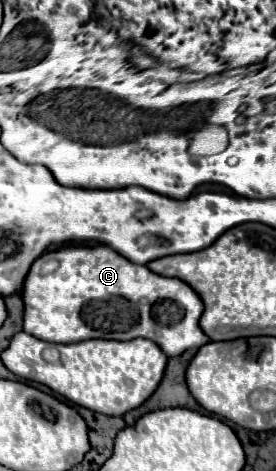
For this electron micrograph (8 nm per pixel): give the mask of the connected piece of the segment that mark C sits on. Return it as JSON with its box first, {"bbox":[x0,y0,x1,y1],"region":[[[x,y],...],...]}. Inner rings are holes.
{"bbox":[23,246,207,356],"region":[[[61,246],[41,254],[33,262],[29,276],[23,282],[23,304],[23,330],[45,342],[71,344],[93,338],[149,338],[157,342],[167,356],[179,356],[187,348],[199,348],[207,344],[207,336],[203,336],[203,330],[199,328],[199,318],[203,312],[201,298],[179,278],[163,278],[153,274],[147,266],[129,262],[109,246]]]}

